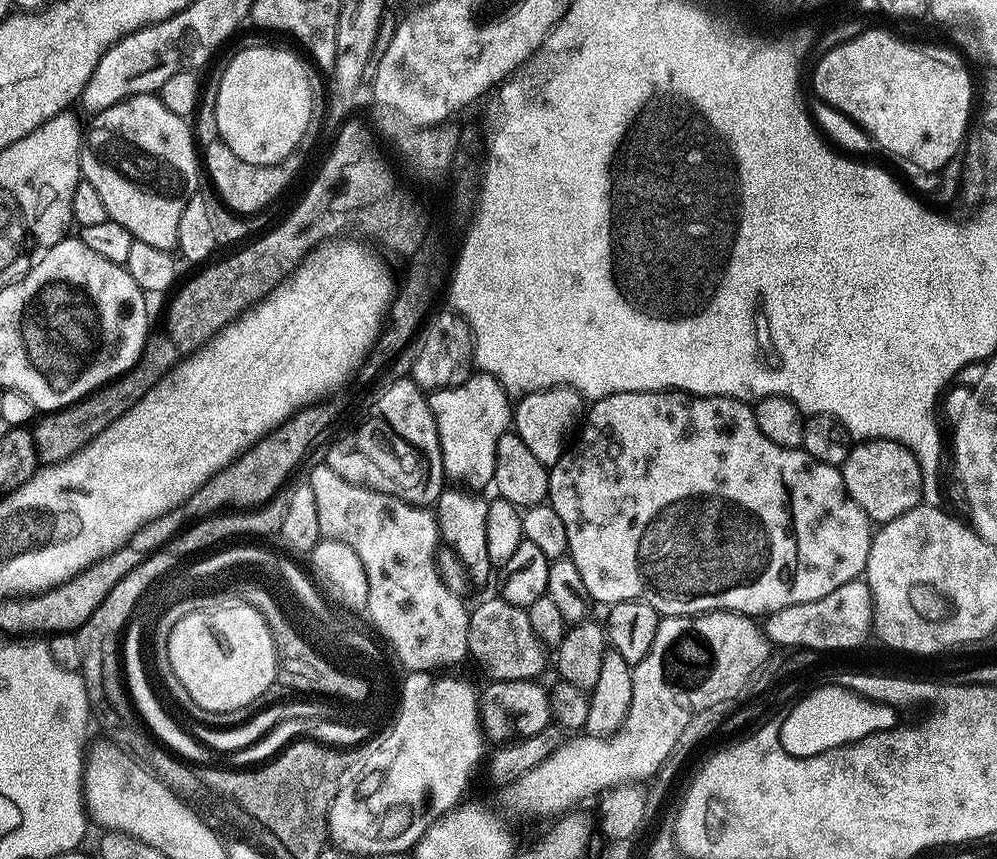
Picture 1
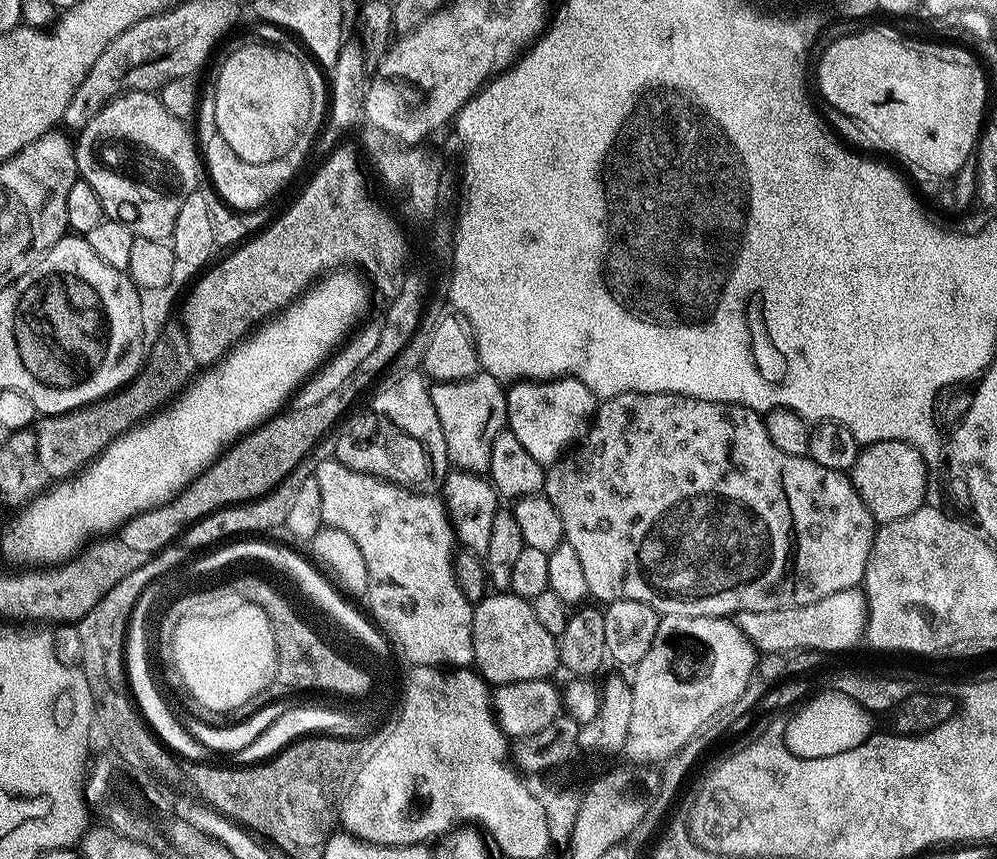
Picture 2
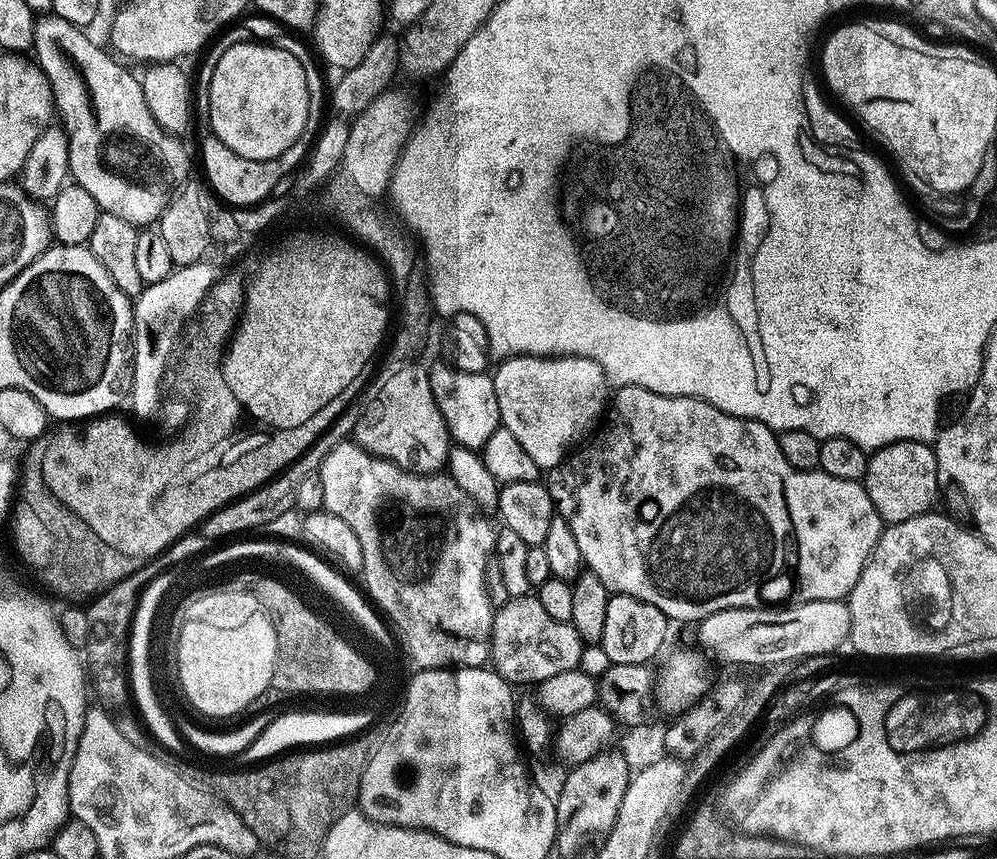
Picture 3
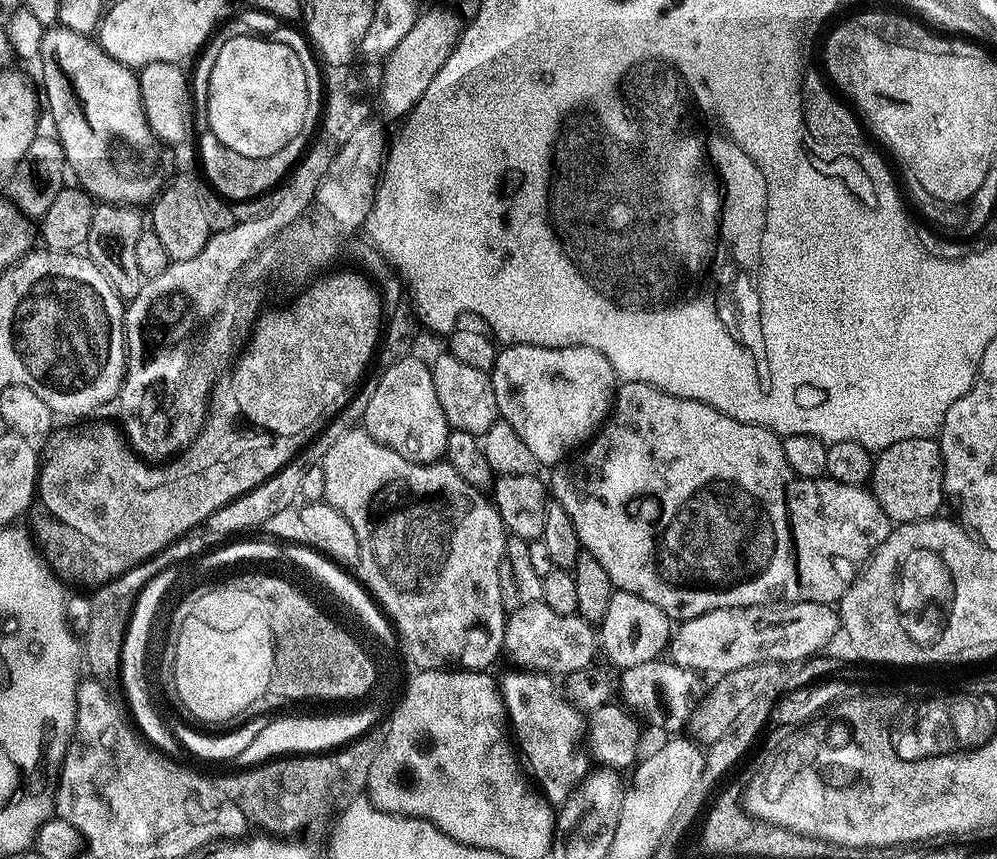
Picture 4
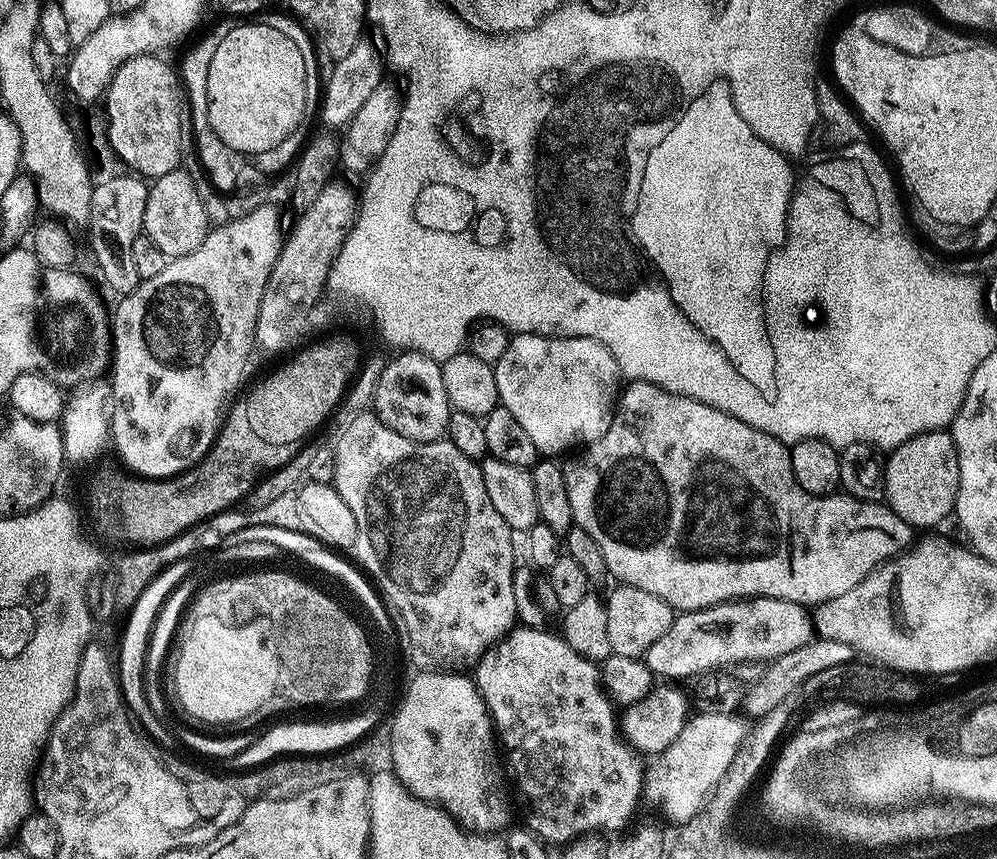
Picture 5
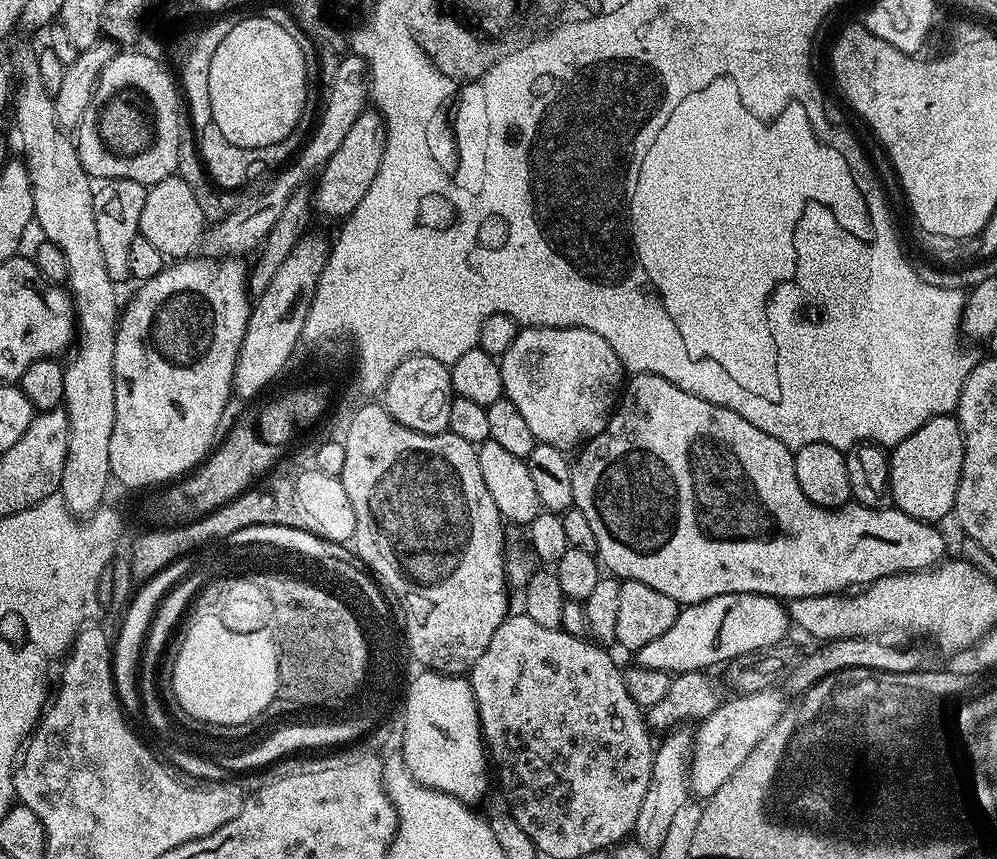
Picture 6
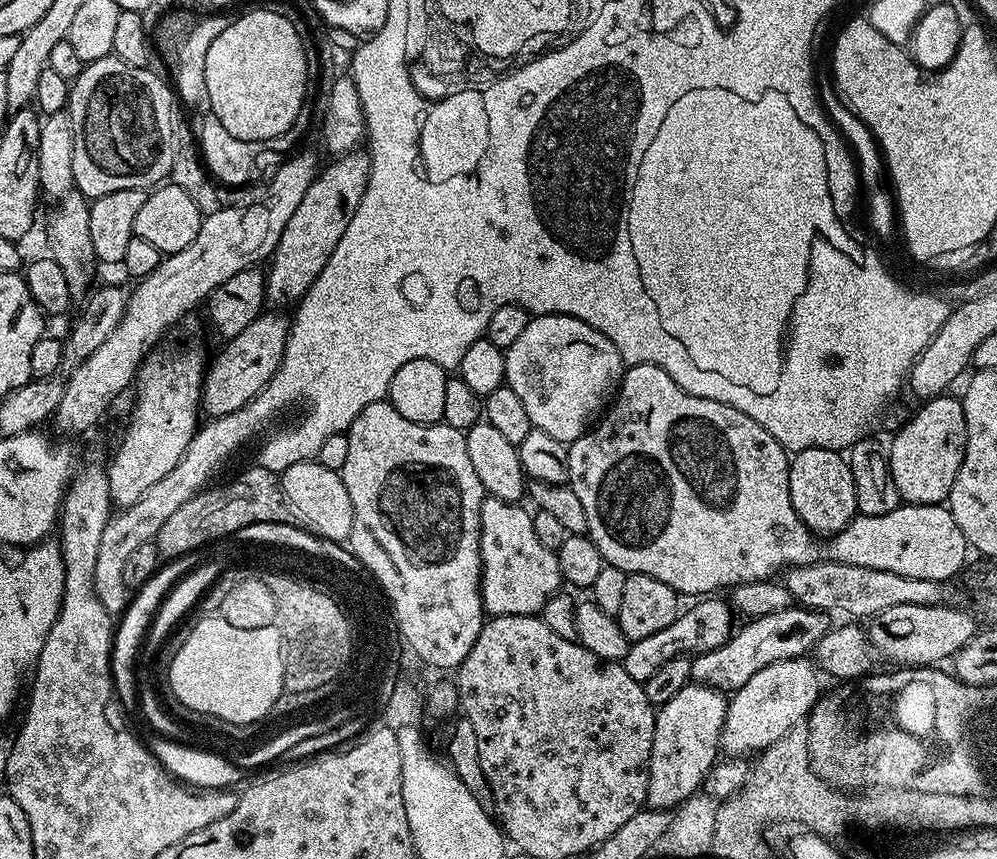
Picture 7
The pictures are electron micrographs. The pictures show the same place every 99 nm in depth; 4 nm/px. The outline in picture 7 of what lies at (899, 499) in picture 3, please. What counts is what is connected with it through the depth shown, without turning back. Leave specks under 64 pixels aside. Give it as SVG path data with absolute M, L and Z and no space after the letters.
M952 394L943 396L933 396L931 400L923 401L919 405L921 408L901 426L896 432L896 437L892 440L892 445L887 445L886 451L888 454L888 465L890 466L890 474L894 478L894 486L898 486L898 494L901 501L905 504L944 504L947 501L950 490L954 486L954 478L958 478L958 470L962 466L962 458L966 454L966 414L964 413L963 403L959 399L956 400Z

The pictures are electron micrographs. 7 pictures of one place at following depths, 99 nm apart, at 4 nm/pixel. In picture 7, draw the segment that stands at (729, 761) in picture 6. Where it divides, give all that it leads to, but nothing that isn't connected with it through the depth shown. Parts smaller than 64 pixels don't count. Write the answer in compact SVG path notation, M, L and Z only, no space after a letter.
M808 658L779 660L766 666L766 670L758 670L758 674L754 674L754 678L746 682L746 686L737 688L731 693L724 719L724 729L720 735L721 749L732 758L747 757L749 755L747 752L759 754L787 734L790 729L804 724L809 712L822 695L820 679L822 679L822 673L819 667Z

